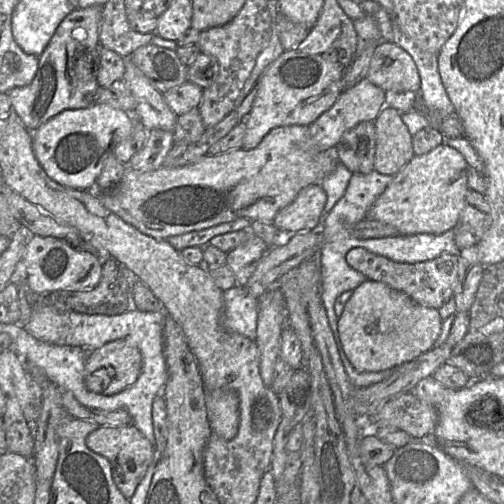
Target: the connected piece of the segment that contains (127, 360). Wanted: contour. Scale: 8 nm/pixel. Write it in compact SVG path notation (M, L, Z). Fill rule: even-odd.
M126 339L113 340L98 349L89 350L84 369L85 385L89 391L97 394L116 394L133 385L141 370L142 356L135 344Z

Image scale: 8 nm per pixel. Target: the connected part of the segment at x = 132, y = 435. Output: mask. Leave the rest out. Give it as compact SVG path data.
M134 425L99 426L87 436L86 445L90 450L102 455L109 461L113 481L127 499L134 495L156 454L155 445L148 441Z

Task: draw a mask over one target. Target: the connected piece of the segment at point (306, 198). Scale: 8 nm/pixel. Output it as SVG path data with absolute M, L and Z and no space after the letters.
M321 183L307 186L295 200L281 209L273 220L273 225L282 233L297 234L316 230L327 201Z

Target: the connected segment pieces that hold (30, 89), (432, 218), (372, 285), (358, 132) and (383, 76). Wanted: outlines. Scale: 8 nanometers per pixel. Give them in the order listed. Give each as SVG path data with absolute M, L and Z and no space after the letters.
M103 5L74 8L59 24L54 35L40 55L38 69L33 81L27 86L14 88L8 92L12 105L12 113L18 117L31 133L64 110L88 108L98 102L98 90L101 86L95 78L95 70L92 71L92 77L88 80L77 79L73 68L75 61L79 60L84 62L95 62L97 69L99 51L100 48L103 47L98 38L102 11Z
M445 143L427 154L414 155L377 198L366 219L389 224L404 236L438 235L454 229L469 190L468 169L469 165L463 155Z
M366 279L346 302L338 319L338 332L345 355L357 371L379 372L431 350L440 336L442 322L437 309L417 303L385 283Z
M361 122L346 131L334 149L334 155L352 173L374 170L376 132L374 122Z
M394 42L376 45L366 78L384 91L420 91L420 77L412 57Z

